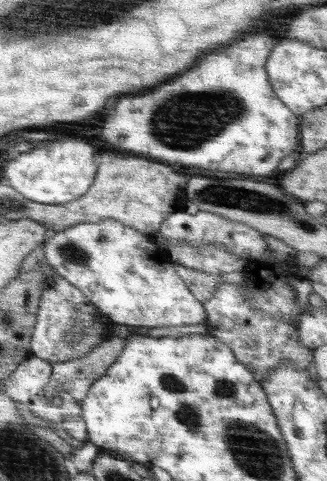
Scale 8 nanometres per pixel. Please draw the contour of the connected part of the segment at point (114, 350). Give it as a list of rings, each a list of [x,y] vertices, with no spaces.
[[[113,335],[109,341],[83,358],[54,363],[50,380],[41,395],[54,400],[58,393],[64,393],[67,399],[81,404],[93,385],[106,375],[119,355],[122,355],[125,347],[124,338]]]

